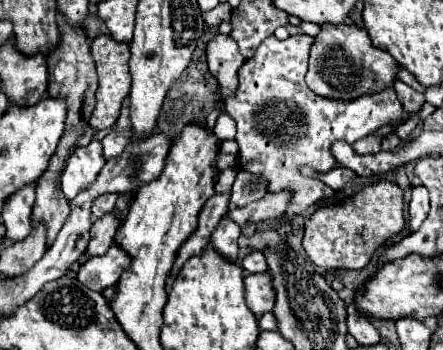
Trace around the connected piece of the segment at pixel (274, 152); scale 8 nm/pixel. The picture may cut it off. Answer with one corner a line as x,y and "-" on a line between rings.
306,34
288,36
282,42
274,36
266,38
258,46
256,54
242,64
240,88
236,96
224,100
226,114
232,116
238,124
238,170
266,176
270,182
268,192
292,190
292,200
284,214
286,220
334,194
334,190
320,180
302,176
298,170
300,166
308,164
316,172
328,172
336,164
330,152
330,146
336,140
354,144
356,140
380,130
382,126
398,124
398,120
406,116
392,88
372,96
360,96
352,102
338,102
316,96
304,82
312,42
314,38

